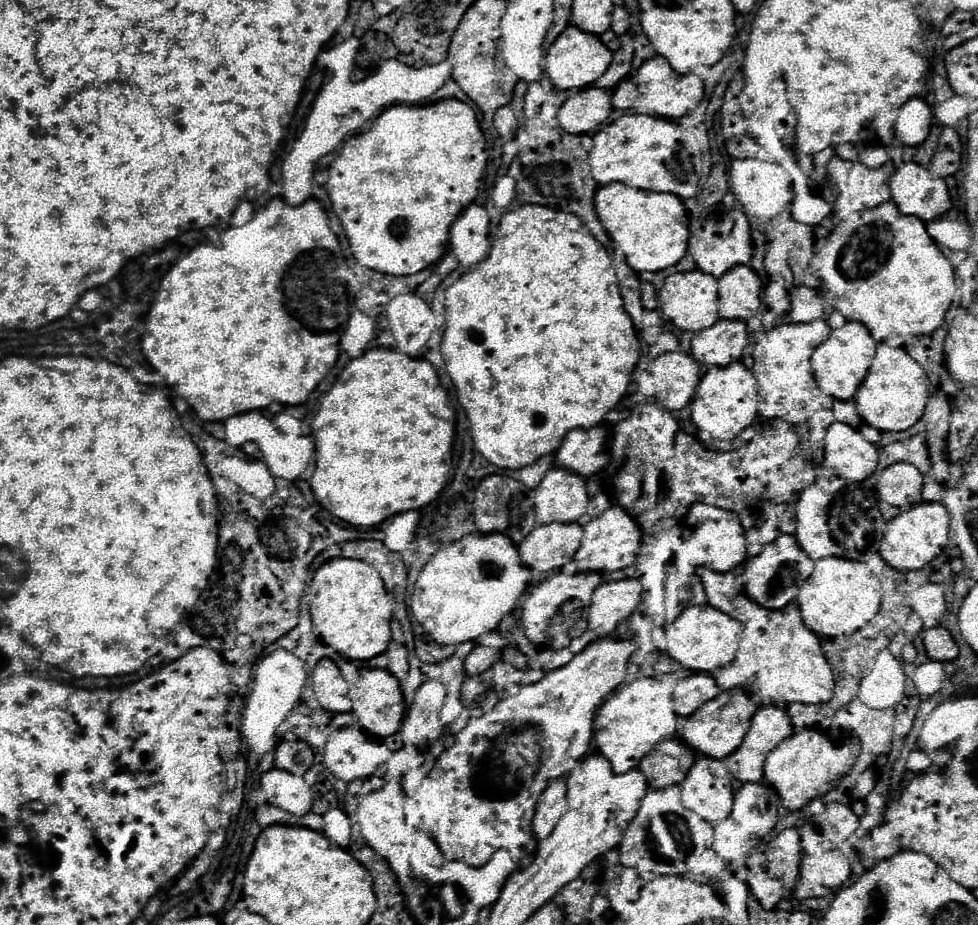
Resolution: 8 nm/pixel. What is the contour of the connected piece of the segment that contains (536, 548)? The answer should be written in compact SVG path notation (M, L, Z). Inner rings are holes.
M549 523L537 525L519 545L519 557L525 567L537 569L539 573L551 573L573 559L577 549L581 547L581 525L579 523Z

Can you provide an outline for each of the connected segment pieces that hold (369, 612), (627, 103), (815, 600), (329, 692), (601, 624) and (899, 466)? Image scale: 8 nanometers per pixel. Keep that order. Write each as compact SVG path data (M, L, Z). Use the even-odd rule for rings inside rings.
M345 557L325 561L311 581L309 607L313 627L321 641L347 659L367 661L385 653L391 645L389 623L393 619L395 605L387 595L379 573L365 561Z
M623 79L617 85L615 93L613 93L613 107L615 109L621 109L621 111L633 109L635 103L637 103L637 95L639 95L637 85L633 81L629 81L629 79Z
M825 557L815 561L811 577L805 585L801 585L797 607L803 623L811 631L823 637L841 637L851 635L871 623L881 609L881 593L875 587L875 577L861 563L843 557Z
M319 659L313 673L313 691L319 707L329 713L343 713L351 709L349 683L329 659Z
M621 579L601 583L591 599L587 611L589 629L599 637L609 637L617 627L627 621L641 599L639 579Z
M893 463L879 477L881 499L893 507L919 503L921 487L923 475L909 463Z

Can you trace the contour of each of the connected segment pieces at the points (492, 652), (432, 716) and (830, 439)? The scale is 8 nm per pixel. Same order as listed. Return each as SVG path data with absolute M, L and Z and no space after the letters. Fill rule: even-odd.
M477 645L465 659L463 663L463 673L465 677L473 677L473 675L481 675L485 673L493 663L497 663L499 659L499 651L493 647L485 647L485 645Z
M437 679L425 681L411 703L411 709L407 711L407 717L403 719L401 727L401 739L403 747L407 751L417 749L417 743L411 743L411 735L421 735L421 749L425 749L431 741L439 735L439 711L447 701L447 693L443 685Z
M835 421L823 439L823 465L845 481L863 481L875 471L877 451L855 427Z

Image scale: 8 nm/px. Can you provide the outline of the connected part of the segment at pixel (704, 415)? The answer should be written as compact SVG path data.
M739 361L727 367L711 367L697 385L691 403L691 421L699 431L707 431L719 443L731 443L741 429L751 425L757 413L757 381Z

